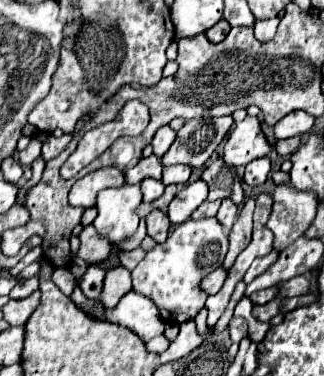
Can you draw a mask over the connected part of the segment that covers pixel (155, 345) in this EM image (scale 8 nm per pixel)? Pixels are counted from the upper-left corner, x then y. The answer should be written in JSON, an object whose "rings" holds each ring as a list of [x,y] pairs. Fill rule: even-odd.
{"rings":[[[156,336],[156,338],[152,338],[152,340],[146,342],[146,348],[152,354],[162,354],[168,348],[168,340],[164,336]]]}

